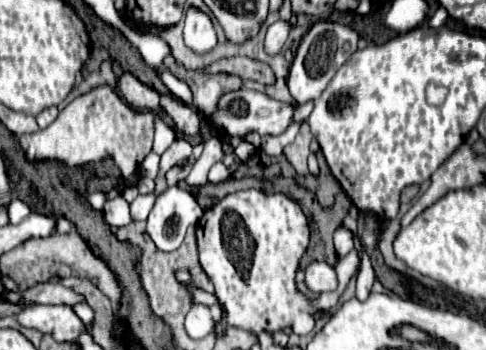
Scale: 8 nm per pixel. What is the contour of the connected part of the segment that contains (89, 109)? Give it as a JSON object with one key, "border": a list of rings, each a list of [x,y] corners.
{"border":[[[98,87],[60,111],[56,121],[36,133],[20,135],[20,147],[28,161],[56,159],[68,167],[96,163],[112,157],[120,167],[122,177],[136,173],[144,157],[152,151],[154,121],[150,111],[136,111],[128,107],[110,87]]]}

